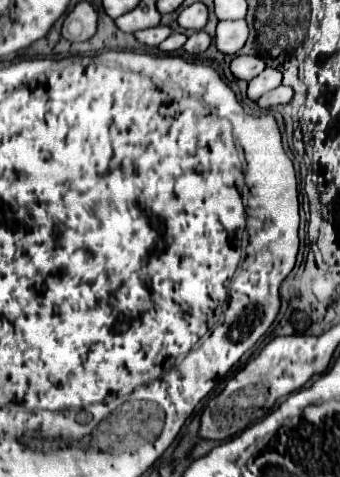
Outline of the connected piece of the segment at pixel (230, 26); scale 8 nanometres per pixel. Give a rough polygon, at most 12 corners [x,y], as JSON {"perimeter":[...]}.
{"perimeter":[[246,19],[220,21],[218,51],[238,53],[250,35]]}

